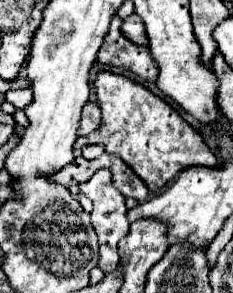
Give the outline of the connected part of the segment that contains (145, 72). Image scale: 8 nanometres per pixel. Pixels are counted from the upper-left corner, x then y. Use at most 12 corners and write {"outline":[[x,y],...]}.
{"outline":[[114,16],[98,52],[98,64],[126,68],[156,82],[158,66],[150,50],[122,38]]}

